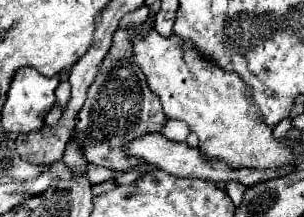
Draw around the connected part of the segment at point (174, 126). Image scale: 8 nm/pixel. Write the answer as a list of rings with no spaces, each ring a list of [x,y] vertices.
[[[165,121],[165,125],[159,131],[161,135],[169,137],[171,141],[185,141],[185,137],[189,135],[189,127],[183,121]]]

